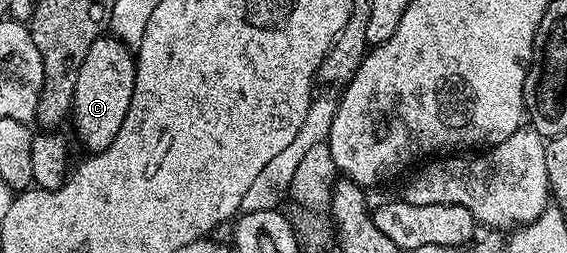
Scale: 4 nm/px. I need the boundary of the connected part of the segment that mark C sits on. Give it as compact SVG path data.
M106 33L87 49L83 65L79 65L79 78L75 81L71 123L77 126L77 135L86 152L100 153L115 141L123 117L127 117L127 105L131 105L131 93L135 93L137 60L128 45L112 34Z

